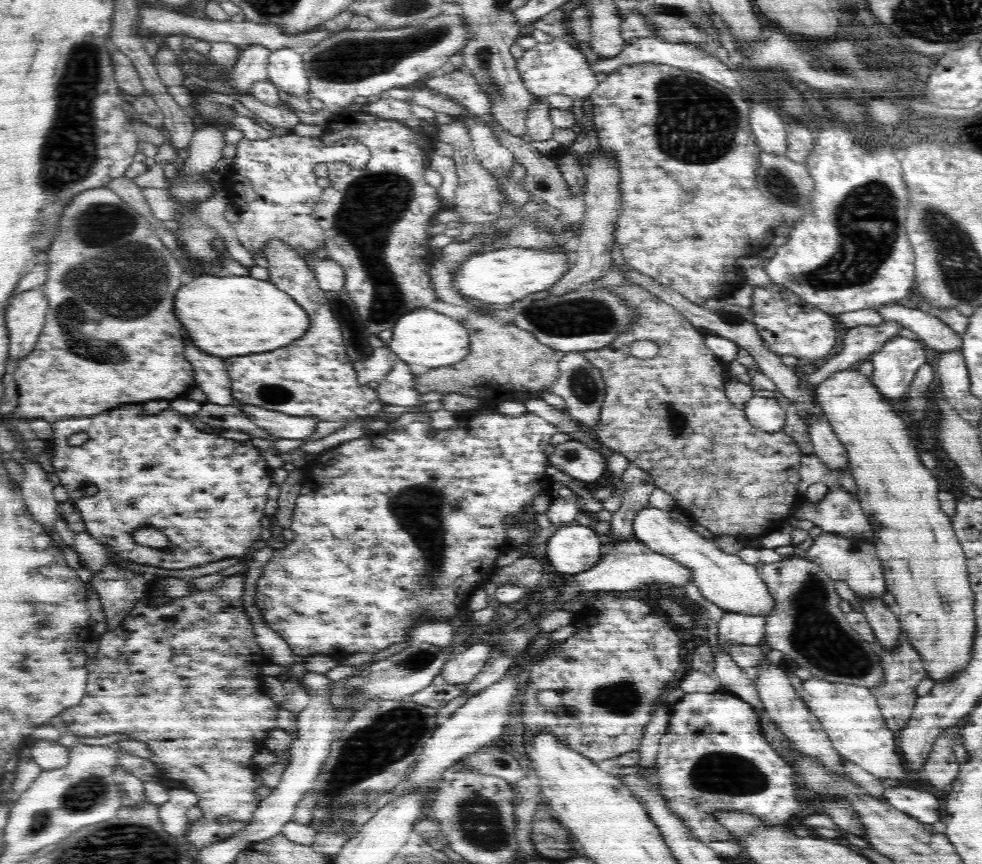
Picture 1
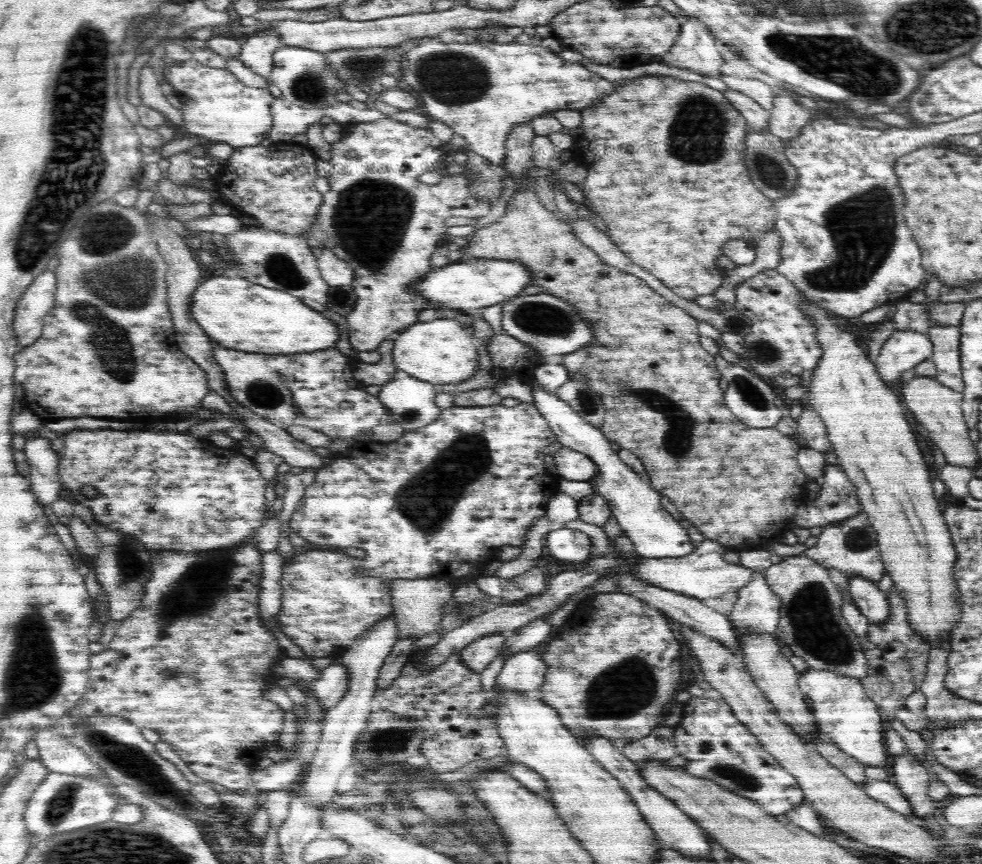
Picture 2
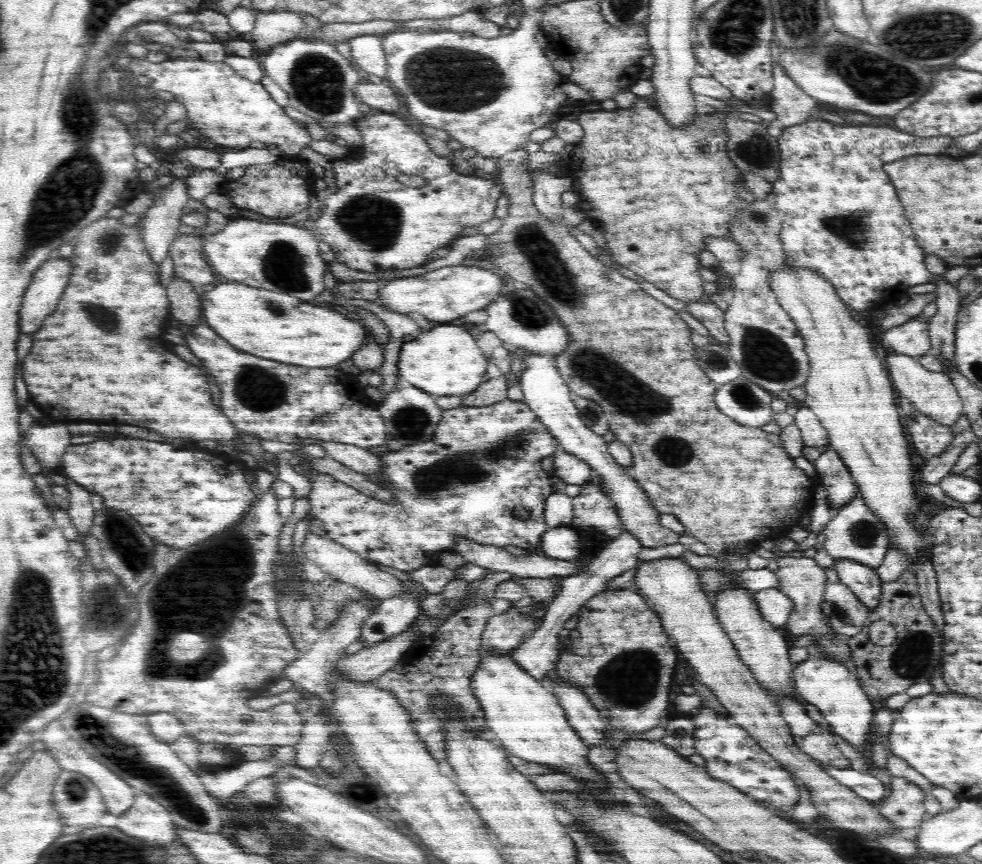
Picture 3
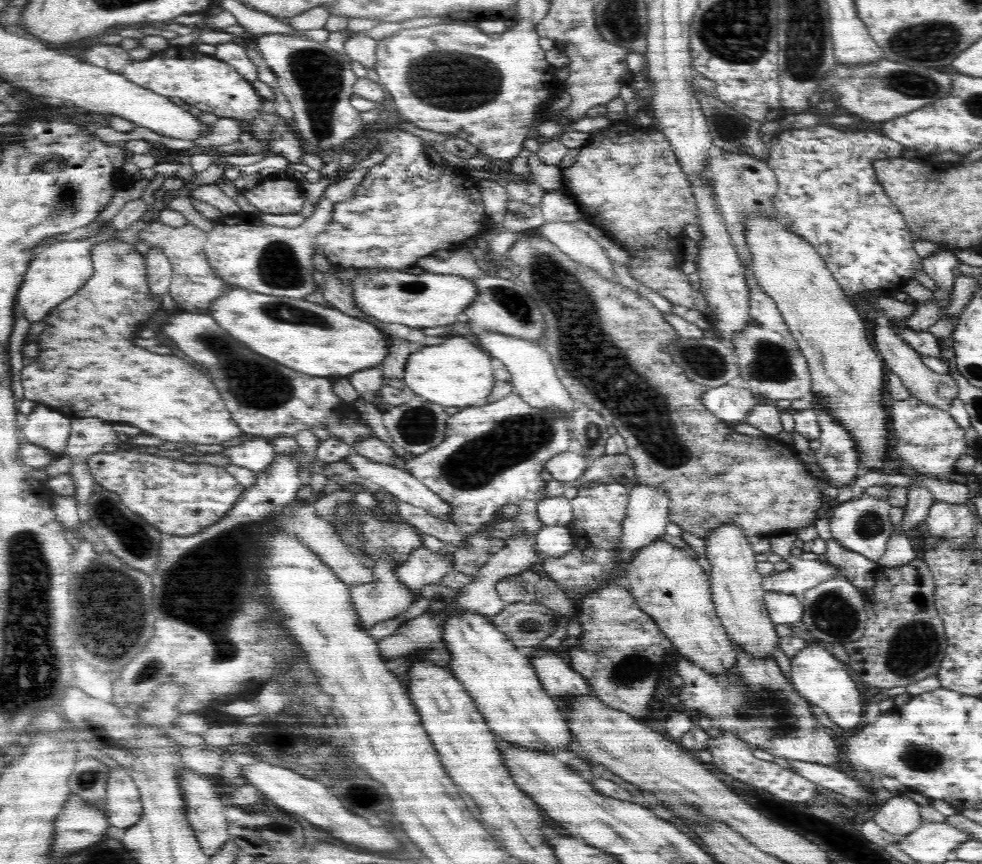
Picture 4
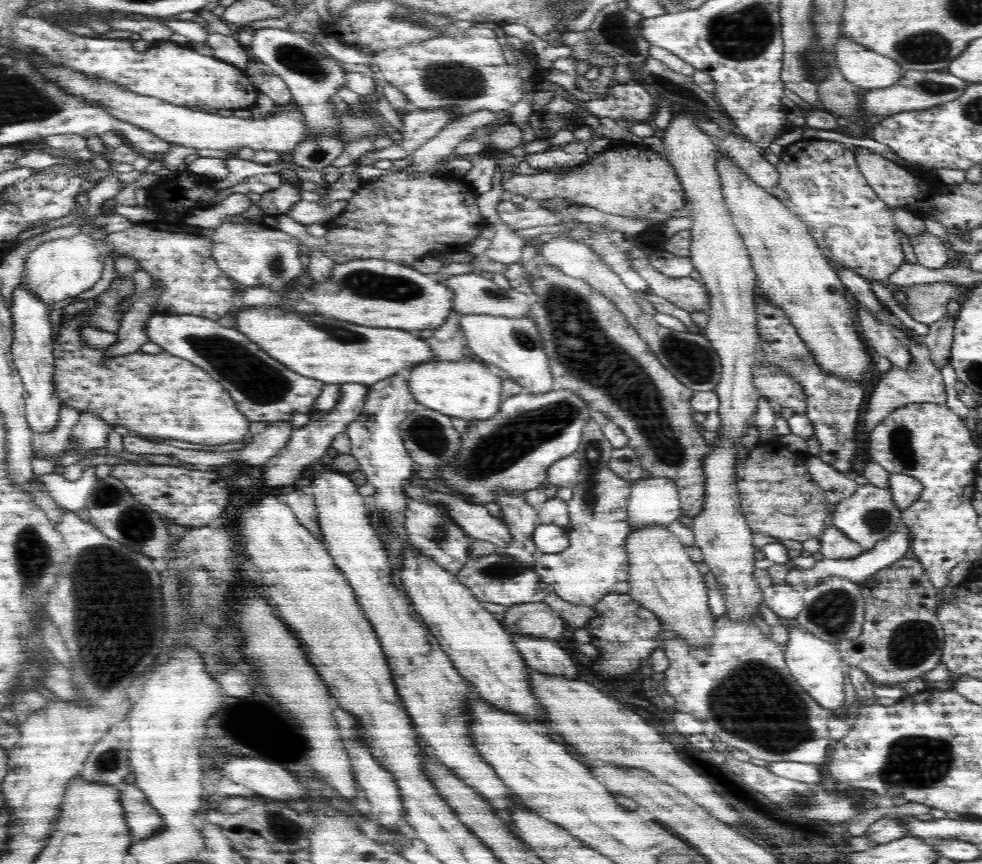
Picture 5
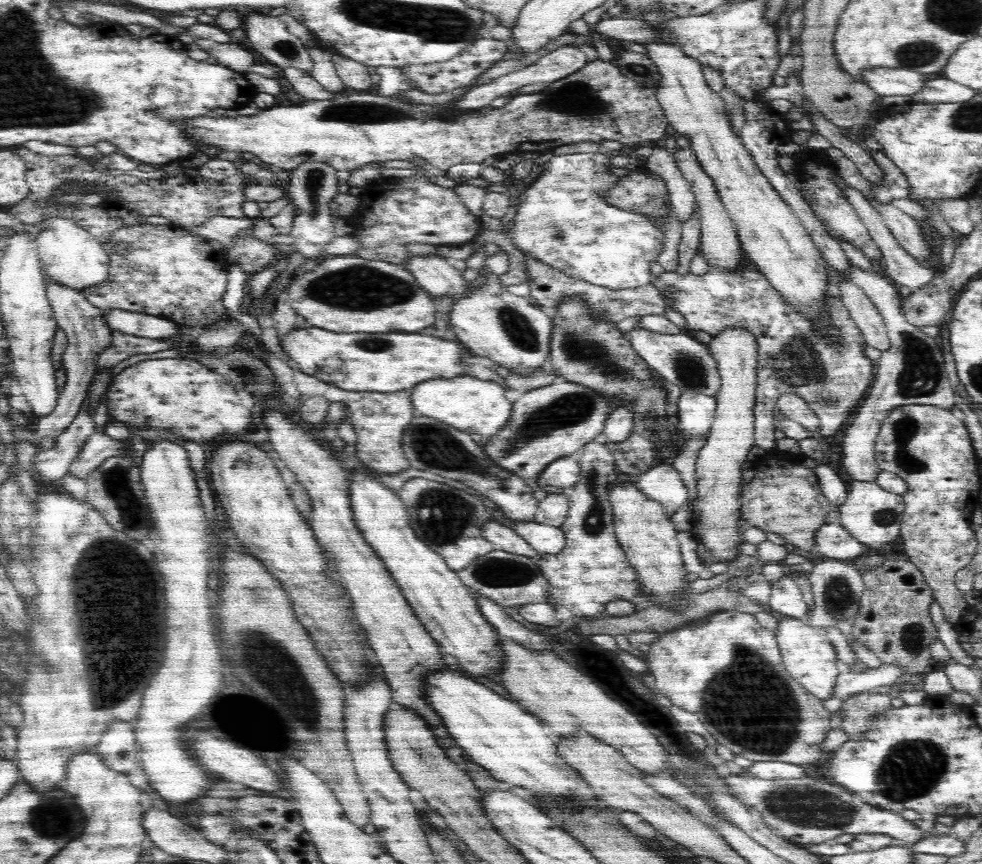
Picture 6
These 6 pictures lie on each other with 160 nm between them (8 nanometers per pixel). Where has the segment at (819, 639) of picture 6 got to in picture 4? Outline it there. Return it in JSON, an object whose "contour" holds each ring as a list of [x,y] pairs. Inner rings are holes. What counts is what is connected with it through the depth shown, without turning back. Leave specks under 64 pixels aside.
{"contour":[[[813,641],[806,642],[806,647],[800,650],[794,657],[791,658],[791,682],[794,688],[812,705],[820,706],[826,714],[834,721],[838,726],[844,729],[844,733],[852,733],[862,725],[864,717],[862,716],[862,694],[860,694],[860,684],[856,684],[854,675],[848,676],[852,672],[844,669],[840,660],[836,659],[836,655],[833,655],[831,650],[821,646],[820,643]]]}

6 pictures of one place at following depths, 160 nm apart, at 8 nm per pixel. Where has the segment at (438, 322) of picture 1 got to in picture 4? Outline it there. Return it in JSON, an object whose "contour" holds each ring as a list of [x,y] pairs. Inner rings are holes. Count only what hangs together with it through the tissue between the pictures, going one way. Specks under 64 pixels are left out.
{"contour":[[[446,335],[444,342],[424,346],[412,352],[405,366],[405,383],[416,395],[442,406],[456,406],[460,409],[470,406],[484,406],[494,388],[494,370],[489,354],[460,335]]]}

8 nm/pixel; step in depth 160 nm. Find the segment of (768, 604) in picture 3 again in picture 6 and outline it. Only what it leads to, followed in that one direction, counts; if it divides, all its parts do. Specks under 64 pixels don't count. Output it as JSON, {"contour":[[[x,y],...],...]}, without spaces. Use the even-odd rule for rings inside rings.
{"contour":[[[790,574],[771,583],[769,606],[771,610],[780,612],[780,614],[801,620],[805,618],[808,612],[802,590]]]}

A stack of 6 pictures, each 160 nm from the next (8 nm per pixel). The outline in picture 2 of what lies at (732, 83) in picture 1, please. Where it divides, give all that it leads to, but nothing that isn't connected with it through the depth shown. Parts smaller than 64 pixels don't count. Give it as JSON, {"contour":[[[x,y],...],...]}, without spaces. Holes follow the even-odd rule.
{"contour":[[[698,18],[687,19],[681,26],[675,46],[658,61],[688,68],[708,78],[719,78],[724,60],[716,50],[716,40],[712,31]]]}

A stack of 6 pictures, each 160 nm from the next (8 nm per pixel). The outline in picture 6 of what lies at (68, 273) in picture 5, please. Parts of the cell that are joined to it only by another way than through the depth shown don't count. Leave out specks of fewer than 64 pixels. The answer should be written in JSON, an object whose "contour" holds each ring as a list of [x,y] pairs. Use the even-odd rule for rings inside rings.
{"contour":[[[62,216],[46,217],[38,224],[41,231],[35,239],[45,280],[50,279],[81,291],[109,279],[108,253],[103,244],[94,239],[84,227]]]}

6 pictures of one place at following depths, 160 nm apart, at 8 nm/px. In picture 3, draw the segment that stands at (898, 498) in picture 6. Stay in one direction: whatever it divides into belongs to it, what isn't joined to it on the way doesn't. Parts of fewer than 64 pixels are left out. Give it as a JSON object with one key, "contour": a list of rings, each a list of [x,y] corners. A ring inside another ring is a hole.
{"contour":[[[859,496],[836,511],[832,521],[828,522],[821,532],[826,537],[824,545],[828,554],[834,559],[850,559],[870,566],[870,568],[880,566],[891,540],[881,518],[876,516]]]}

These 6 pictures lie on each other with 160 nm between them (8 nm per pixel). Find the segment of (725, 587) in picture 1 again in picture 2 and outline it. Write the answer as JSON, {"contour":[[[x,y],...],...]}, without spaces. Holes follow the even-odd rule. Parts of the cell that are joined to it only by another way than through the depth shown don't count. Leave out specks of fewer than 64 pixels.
{"contour":[[[532,386],[533,405],[548,421],[550,430],[557,436],[557,441],[566,448],[576,450],[588,456],[596,464],[597,478],[594,480],[596,494],[602,496],[614,518],[618,521],[622,534],[632,541],[635,556],[642,558],[681,557],[690,554],[695,547],[692,538],[680,522],[662,507],[661,495],[655,492],[646,481],[632,471],[610,447],[610,441],[601,429],[592,426],[577,413],[558,393],[547,392]]]}

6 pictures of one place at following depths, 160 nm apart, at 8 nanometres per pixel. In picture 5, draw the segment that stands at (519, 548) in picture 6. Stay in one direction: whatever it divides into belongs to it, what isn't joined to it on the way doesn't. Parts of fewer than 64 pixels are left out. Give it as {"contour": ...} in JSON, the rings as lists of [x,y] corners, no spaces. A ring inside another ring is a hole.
{"contour":[[[404,481],[403,489],[408,498],[444,506],[444,509],[448,509],[448,515],[453,518],[453,522],[460,526],[469,538],[491,542],[499,550],[510,546],[513,540],[508,526],[503,520],[495,518],[484,505],[478,506],[448,494],[435,492],[428,487],[422,487],[421,482],[414,485]]]}

